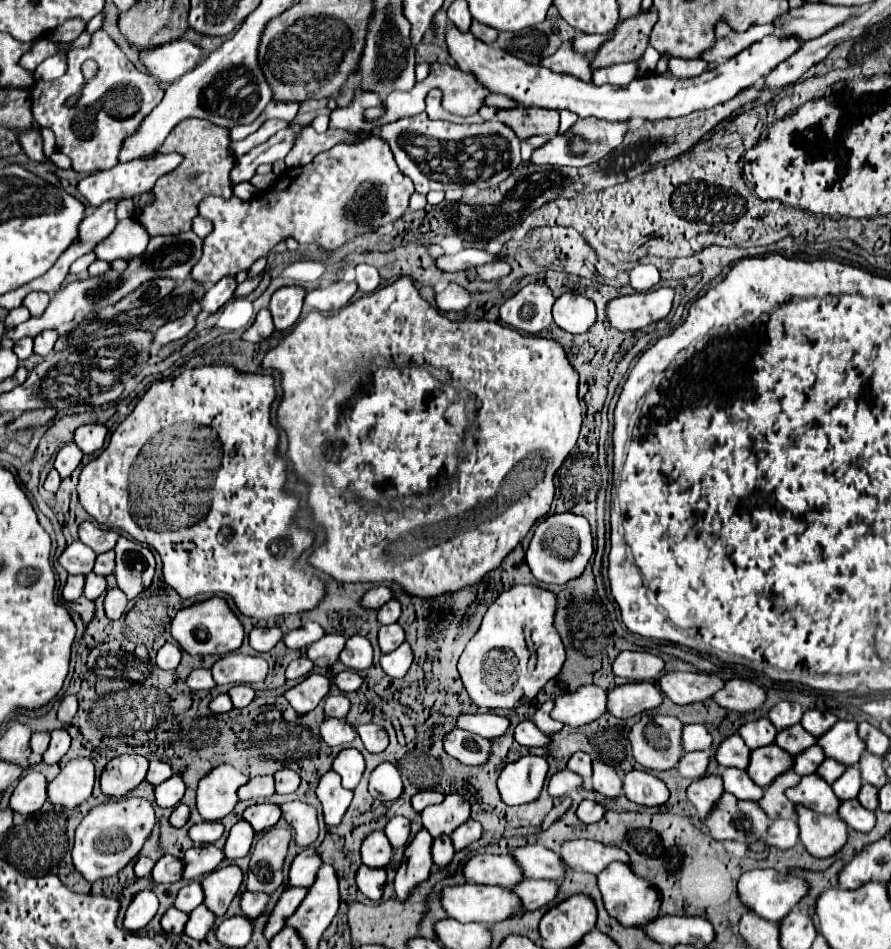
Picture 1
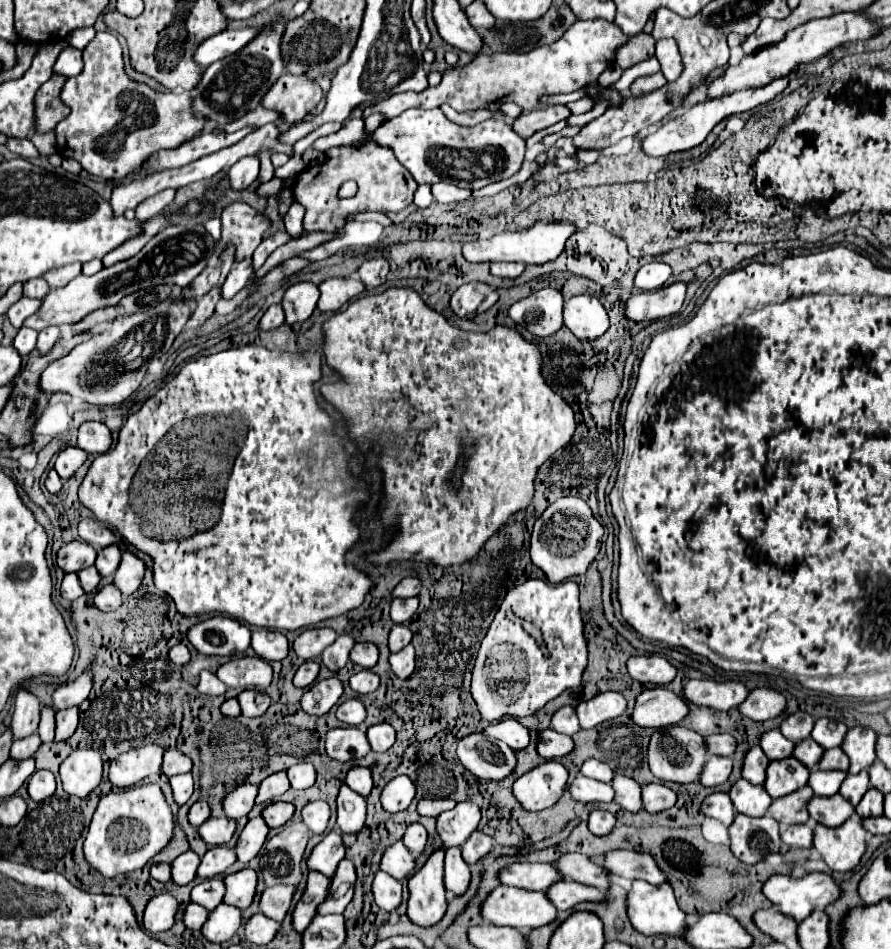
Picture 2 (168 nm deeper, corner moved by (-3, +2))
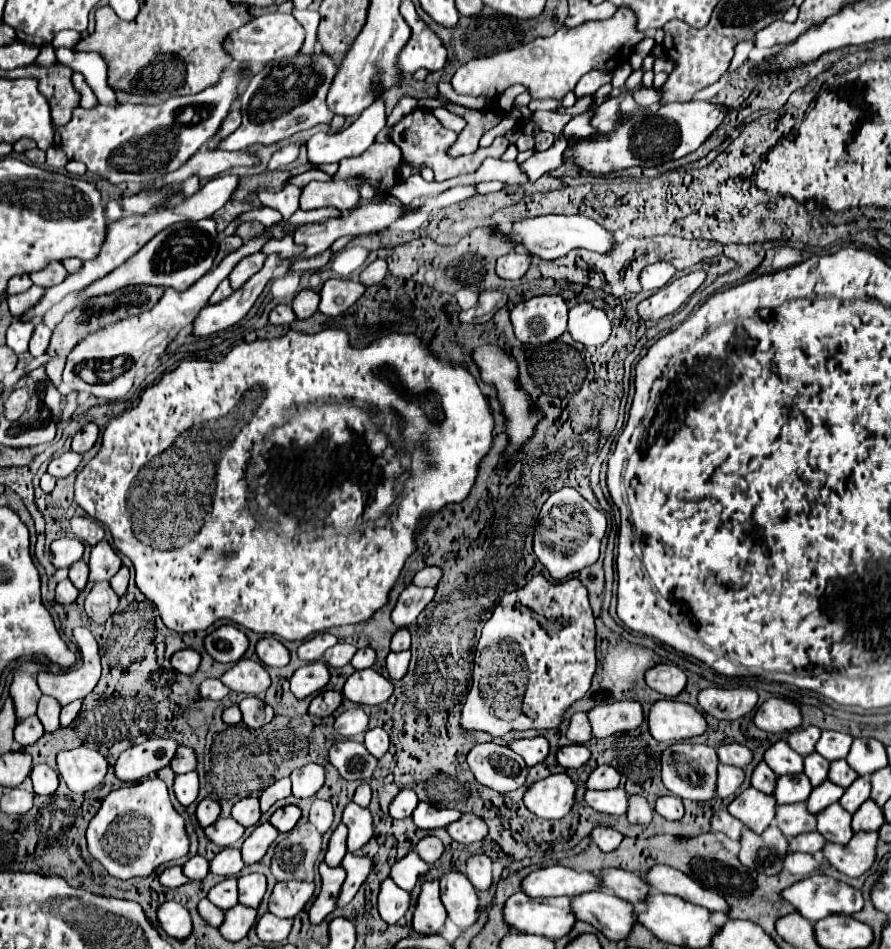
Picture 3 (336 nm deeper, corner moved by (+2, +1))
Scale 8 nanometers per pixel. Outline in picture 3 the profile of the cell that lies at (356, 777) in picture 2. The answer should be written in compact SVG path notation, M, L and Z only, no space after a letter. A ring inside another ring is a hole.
M361 783L357 789L355 789L355 795L353 795L353 801L361 807L367 807L369 801L371 801L371 787L367 783Z

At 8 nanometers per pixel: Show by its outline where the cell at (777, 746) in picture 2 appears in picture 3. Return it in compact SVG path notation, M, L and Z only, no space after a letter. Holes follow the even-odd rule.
M779 739L777 743L773 743L767 751L765 751L765 761L767 765L777 773L777 775L797 775L801 773L801 765L803 765L803 757L793 751L787 741Z

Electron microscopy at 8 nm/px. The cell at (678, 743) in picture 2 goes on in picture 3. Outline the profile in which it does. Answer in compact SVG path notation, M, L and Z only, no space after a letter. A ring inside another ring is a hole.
M677 741L661 751L661 779L663 785L681 799L709 801L715 797L717 781L717 753L709 745L697 745L687 741Z

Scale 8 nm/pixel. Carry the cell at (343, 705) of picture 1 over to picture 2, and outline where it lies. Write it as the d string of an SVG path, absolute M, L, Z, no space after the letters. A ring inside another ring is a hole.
M354 698L354 700L346 700L344 704L338 706L336 716L338 716L338 720L340 720L342 724L346 724L346 726L358 726L358 724L362 724L364 718L366 718L366 708L364 708L364 704L362 704L360 700L356 700L356 698Z

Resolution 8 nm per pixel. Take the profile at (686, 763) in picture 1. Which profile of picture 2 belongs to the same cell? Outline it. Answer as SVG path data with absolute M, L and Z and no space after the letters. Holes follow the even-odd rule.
M708 756L706 768L702 770L700 776L700 784L704 786L720 786L728 780L728 776L732 774L732 758L724 758L724 756Z

